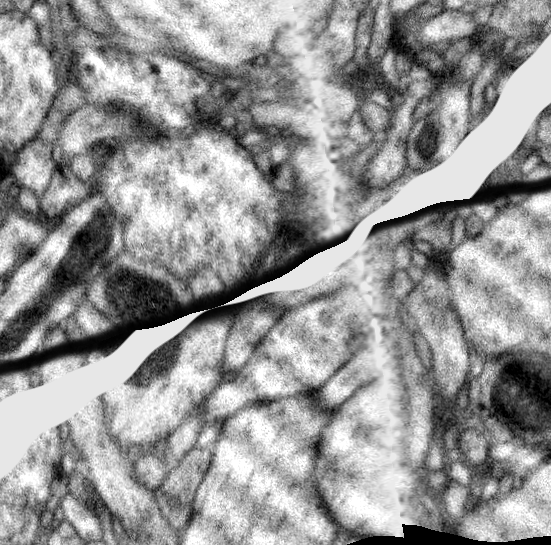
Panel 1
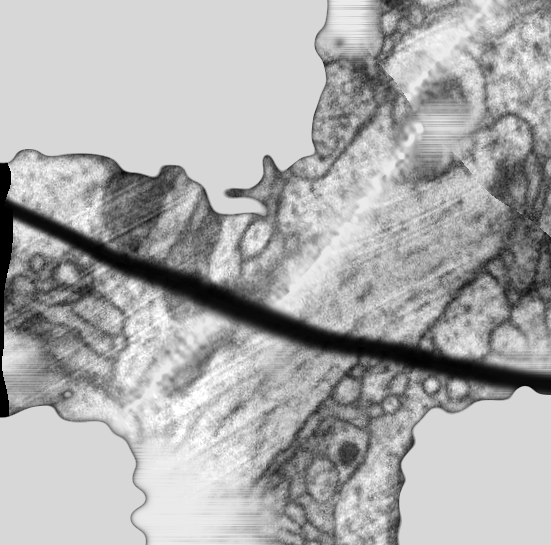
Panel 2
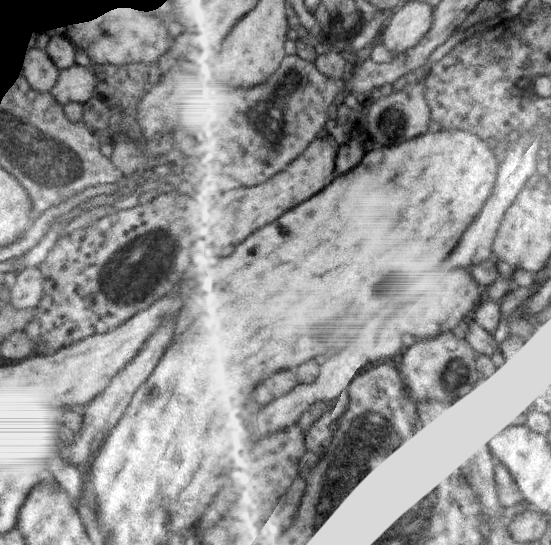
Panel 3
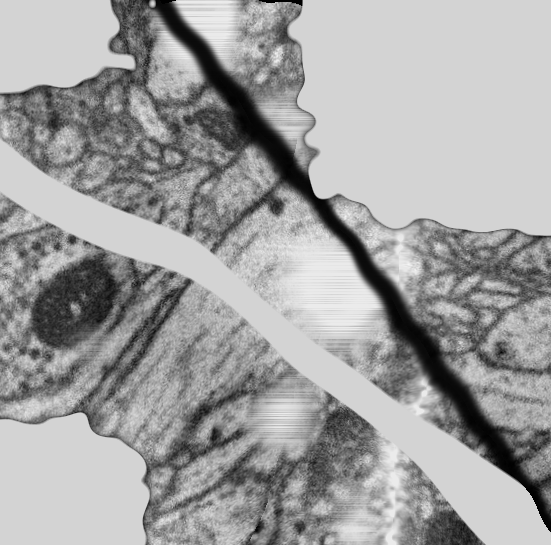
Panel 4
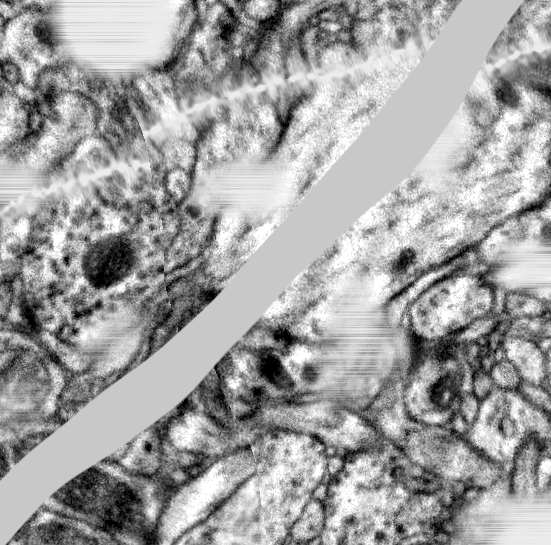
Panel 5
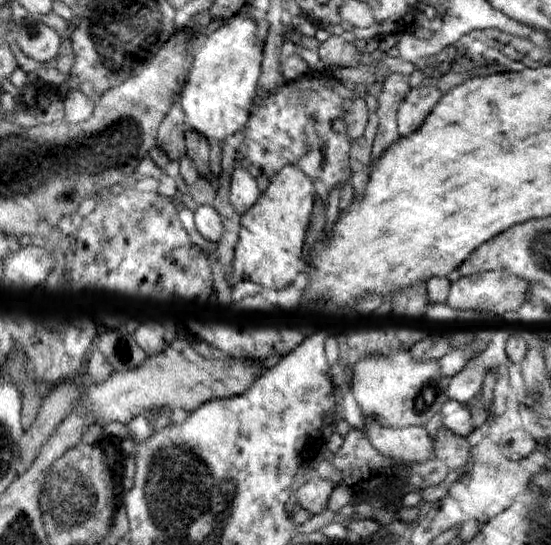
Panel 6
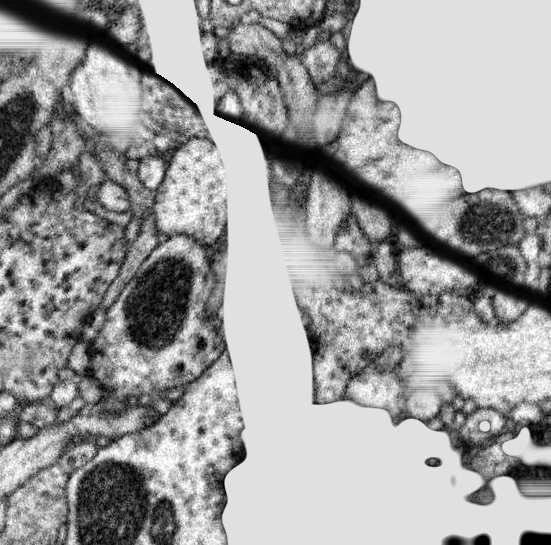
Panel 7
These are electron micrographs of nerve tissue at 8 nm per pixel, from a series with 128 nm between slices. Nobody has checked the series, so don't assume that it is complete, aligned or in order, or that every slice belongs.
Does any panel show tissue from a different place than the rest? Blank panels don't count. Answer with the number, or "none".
1

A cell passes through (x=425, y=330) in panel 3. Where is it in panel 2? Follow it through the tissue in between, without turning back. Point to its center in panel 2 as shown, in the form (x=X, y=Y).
(x=466, y=334)

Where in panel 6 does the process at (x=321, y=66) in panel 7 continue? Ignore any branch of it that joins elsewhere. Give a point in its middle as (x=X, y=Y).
(x=395, y=88)

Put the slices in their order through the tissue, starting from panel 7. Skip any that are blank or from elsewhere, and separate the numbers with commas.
7, 6, 5, 4, 3, 2

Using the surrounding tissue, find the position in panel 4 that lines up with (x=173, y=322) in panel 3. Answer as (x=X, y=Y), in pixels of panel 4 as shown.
(x=128, y=340)

